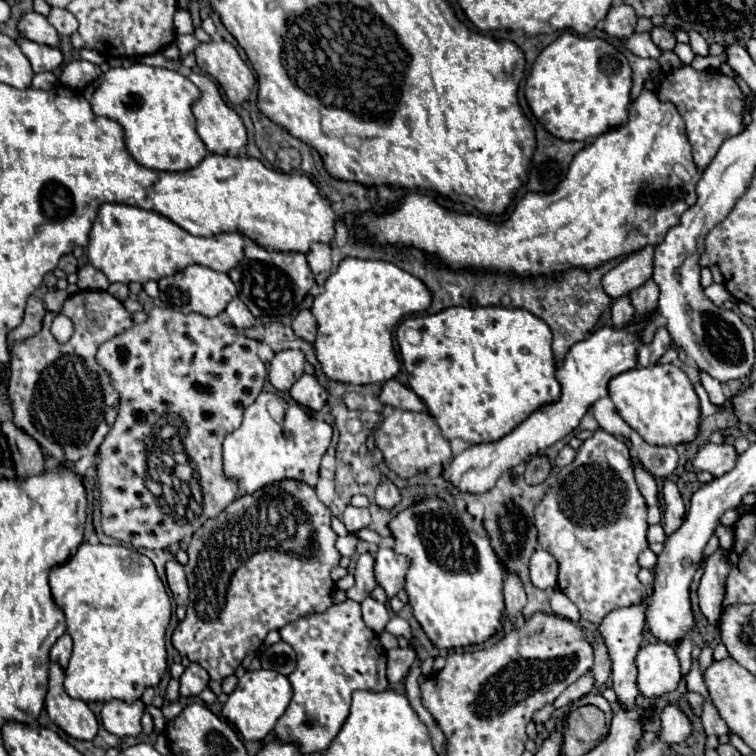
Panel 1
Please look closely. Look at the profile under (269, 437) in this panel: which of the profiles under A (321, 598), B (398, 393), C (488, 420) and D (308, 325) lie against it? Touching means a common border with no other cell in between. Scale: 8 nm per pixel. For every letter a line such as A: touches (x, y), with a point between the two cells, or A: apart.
A: touches (277, 482)
B: apart
C: apart
D: apart

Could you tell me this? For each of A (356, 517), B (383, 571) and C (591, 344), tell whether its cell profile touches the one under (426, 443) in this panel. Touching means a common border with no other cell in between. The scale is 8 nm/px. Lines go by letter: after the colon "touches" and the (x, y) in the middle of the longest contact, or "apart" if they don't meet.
A: apart
B: apart
C: touches (449, 462)

